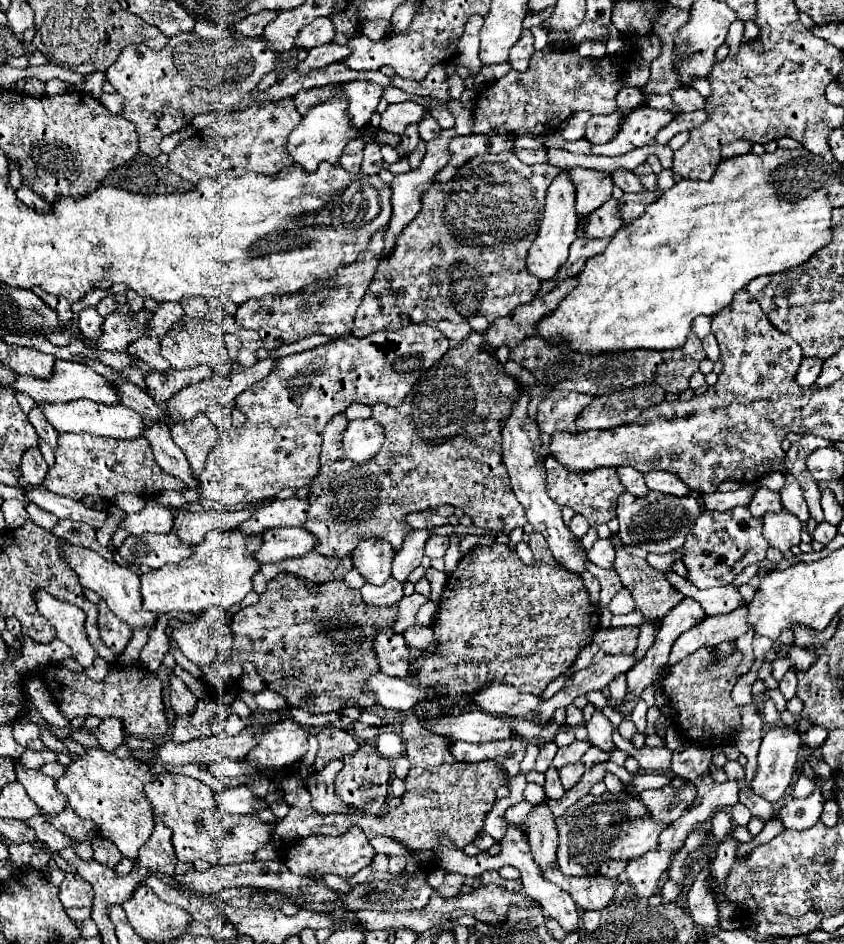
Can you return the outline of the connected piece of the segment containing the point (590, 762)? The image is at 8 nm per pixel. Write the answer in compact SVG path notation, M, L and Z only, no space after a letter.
M592 746L589 749L589 752L587 751L582 756L582 761L586 769L592 769L592 767L594 767L596 764L599 764L607 760L610 760L610 755L608 755L607 752L604 752L600 748L595 746Z

